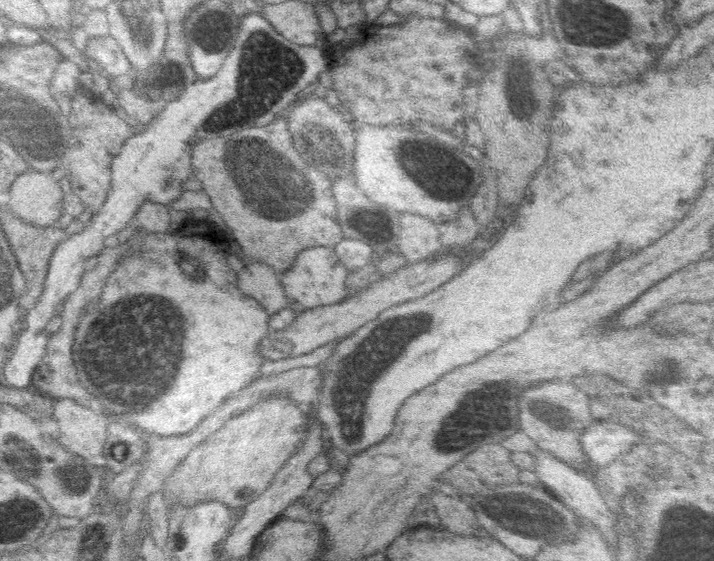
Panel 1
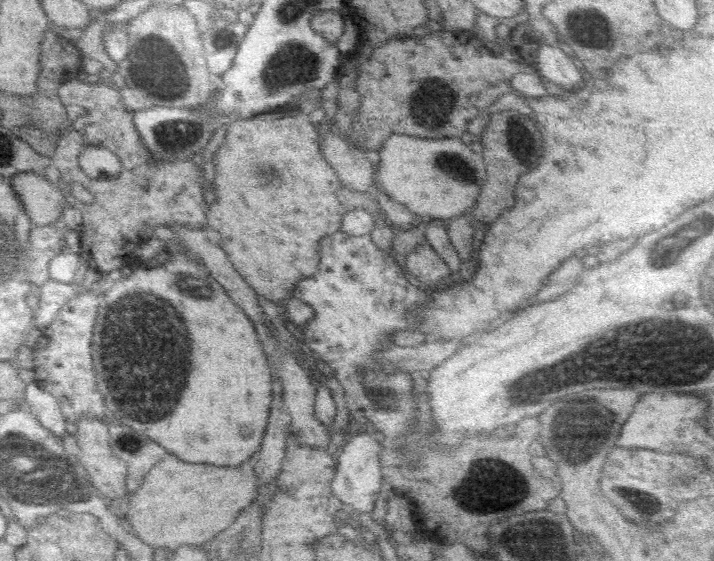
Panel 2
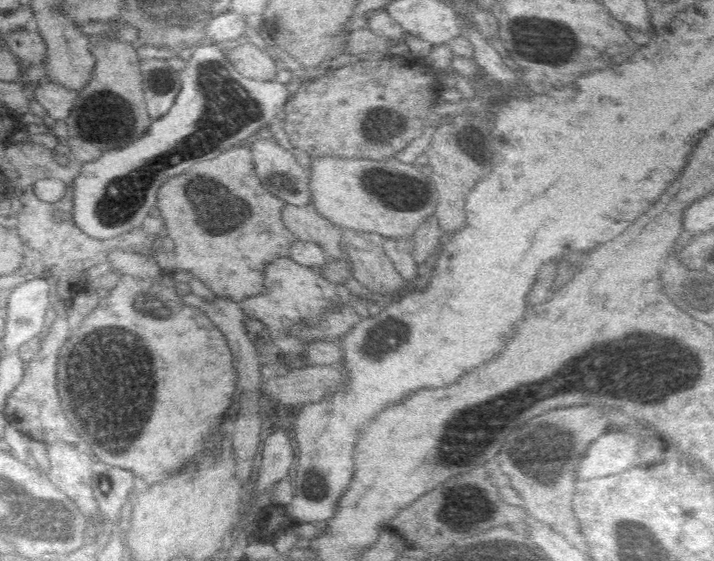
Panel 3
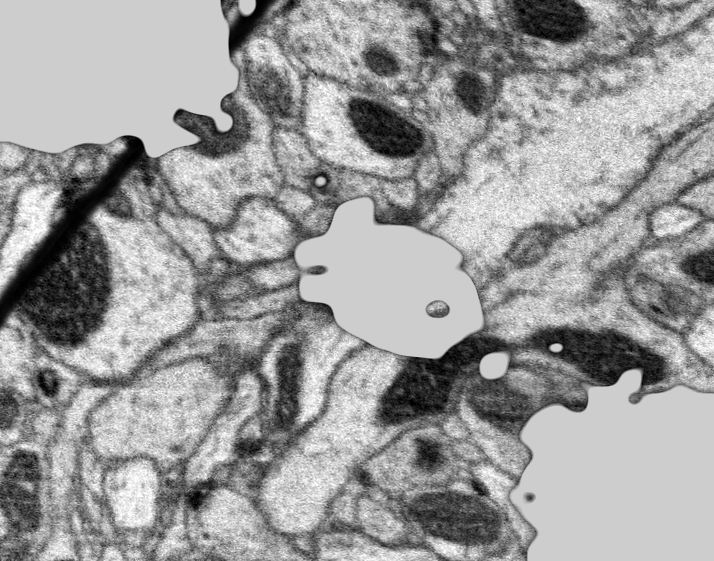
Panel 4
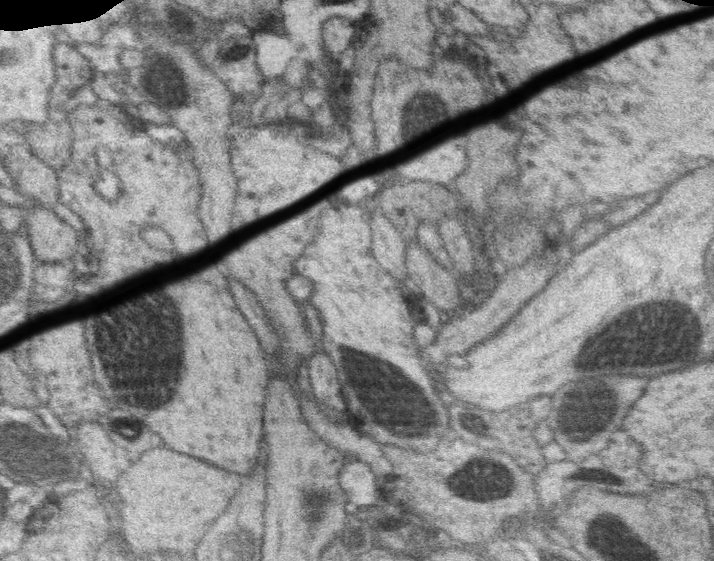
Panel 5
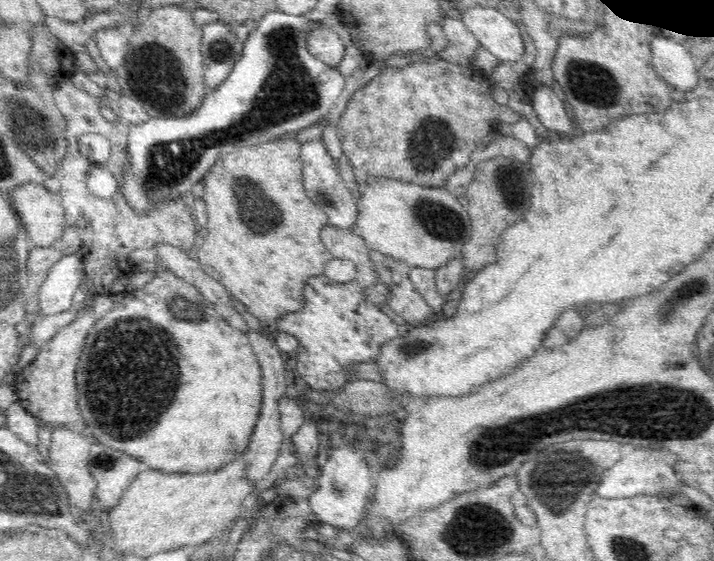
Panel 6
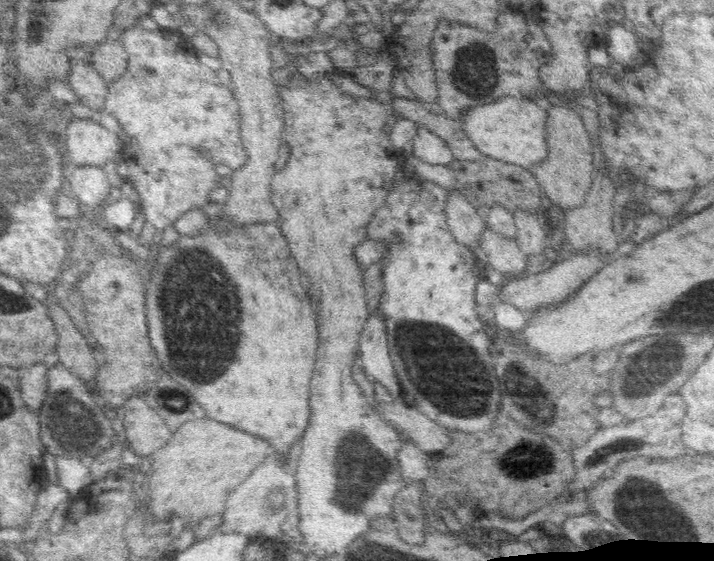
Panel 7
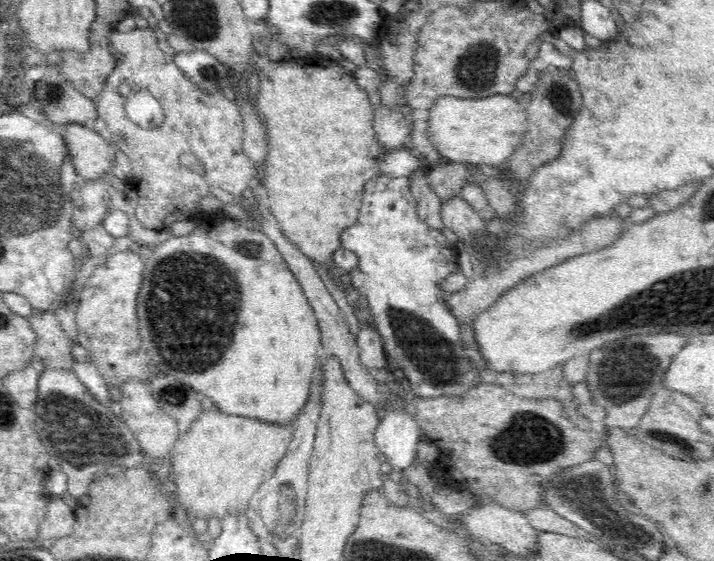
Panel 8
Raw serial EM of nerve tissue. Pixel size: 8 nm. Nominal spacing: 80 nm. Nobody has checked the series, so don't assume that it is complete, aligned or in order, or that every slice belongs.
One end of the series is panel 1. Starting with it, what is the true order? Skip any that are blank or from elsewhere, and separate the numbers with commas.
1, 4, 3, 6, 2, 8, 5, 7

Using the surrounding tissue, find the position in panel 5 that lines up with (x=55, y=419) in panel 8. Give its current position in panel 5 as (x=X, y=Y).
(x=9, y=442)

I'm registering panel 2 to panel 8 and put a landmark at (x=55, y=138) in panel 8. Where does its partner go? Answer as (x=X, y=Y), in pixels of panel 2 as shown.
(x=6, y=188)

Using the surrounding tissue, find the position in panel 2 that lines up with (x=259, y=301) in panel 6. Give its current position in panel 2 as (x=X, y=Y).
(x=264, y=271)

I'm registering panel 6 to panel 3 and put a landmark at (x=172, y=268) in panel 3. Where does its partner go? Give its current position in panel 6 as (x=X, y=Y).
(x=206, y=267)

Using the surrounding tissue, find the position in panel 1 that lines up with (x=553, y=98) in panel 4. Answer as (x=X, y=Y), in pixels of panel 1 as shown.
(x=606, y=111)

